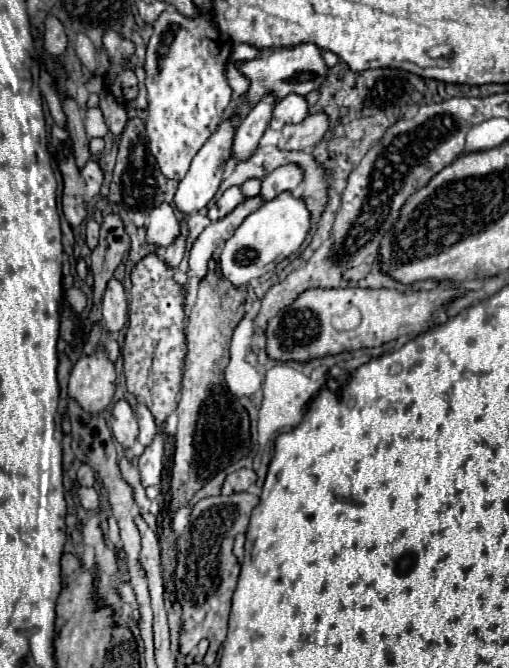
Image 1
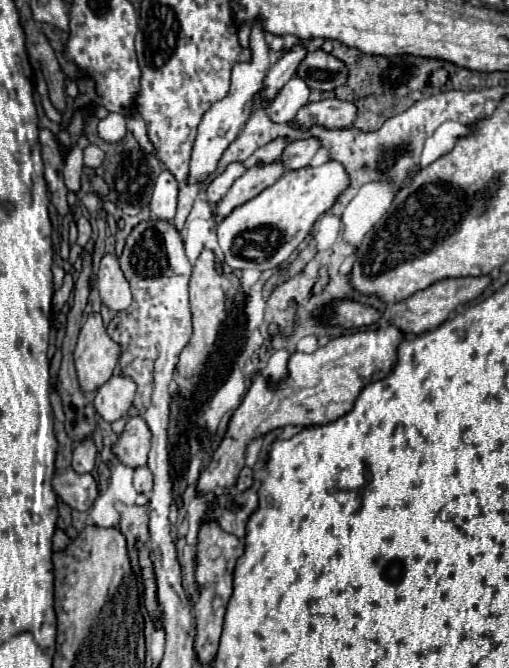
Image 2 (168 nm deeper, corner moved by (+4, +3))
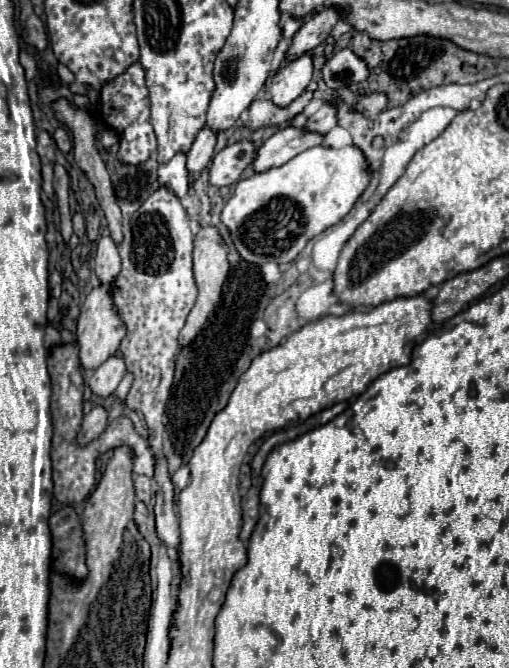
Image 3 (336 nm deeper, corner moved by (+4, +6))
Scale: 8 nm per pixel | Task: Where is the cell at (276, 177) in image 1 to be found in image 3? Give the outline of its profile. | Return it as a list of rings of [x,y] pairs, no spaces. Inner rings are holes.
[[[325,102],[305,124],[305,128],[317,128],[317,132],[329,132],[333,126],[337,126],[337,104]]]

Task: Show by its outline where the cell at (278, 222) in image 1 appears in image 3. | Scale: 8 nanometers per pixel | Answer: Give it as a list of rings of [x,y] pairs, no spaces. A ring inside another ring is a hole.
[[[349,144],[345,148],[313,146],[281,166],[273,166],[265,172],[257,172],[257,174],[251,174],[249,178],[239,180],[233,196],[227,200],[221,212],[221,220],[229,228],[235,248],[243,260],[251,264],[293,262],[303,252],[305,244],[311,238],[319,236],[323,230],[337,224],[353,208],[353,204],[367,188],[369,180],[371,180],[369,162],[355,144]]]

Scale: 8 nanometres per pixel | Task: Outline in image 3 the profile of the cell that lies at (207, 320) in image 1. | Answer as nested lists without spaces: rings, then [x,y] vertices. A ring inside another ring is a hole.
[[[203,226],[197,230],[195,234],[195,240],[193,240],[195,248],[193,248],[193,272],[195,272],[195,282],[197,282],[197,288],[199,288],[199,294],[197,294],[197,300],[195,300],[195,306],[191,308],[189,316],[187,316],[187,322],[181,330],[181,346],[187,346],[193,342],[193,338],[201,332],[203,324],[207,322],[209,314],[213,312],[213,308],[219,304],[219,298],[221,298],[221,290],[223,290],[223,282],[229,274],[229,260],[227,260],[227,254],[229,254],[229,248],[227,244],[223,242],[219,230],[215,226]]]

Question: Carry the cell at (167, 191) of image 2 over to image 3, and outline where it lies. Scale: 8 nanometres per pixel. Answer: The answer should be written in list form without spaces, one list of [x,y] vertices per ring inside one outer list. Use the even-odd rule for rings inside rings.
[[[177,152],[167,164],[159,166],[159,182],[173,188],[173,192],[177,192],[179,198],[183,198],[189,190],[189,172],[185,162],[185,152]]]

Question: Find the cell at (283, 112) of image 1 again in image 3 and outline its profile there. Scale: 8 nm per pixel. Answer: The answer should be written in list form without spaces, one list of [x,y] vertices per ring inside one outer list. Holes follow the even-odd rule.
[[[301,54],[299,58],[285,60],[279,72],[271,78],[271,96],[277,106],[287,106],[293,102],[309,84],[313,76],[311,54]]]

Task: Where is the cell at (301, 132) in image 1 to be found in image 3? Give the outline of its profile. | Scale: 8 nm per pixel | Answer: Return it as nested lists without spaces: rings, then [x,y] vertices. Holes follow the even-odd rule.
[[[375,92],[375,94],[365,96],[355,108],[359,112],[365,112],[365,116],[371,116],[371,114],[379,114],[379,112],[387,110],[387,104],[389,104],[387,94],[385,92]]]

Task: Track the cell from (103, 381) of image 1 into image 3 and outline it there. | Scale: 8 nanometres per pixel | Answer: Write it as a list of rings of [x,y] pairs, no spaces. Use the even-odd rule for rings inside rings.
[[[101,284],[93,288],[87,296],[85,302],[81,304],[81,316],[77,320],[77,342],[79,342],[79,360],[83,368],[97,368],[101,366],[109,356],[113,356],[119,348],[119,342],[125,336],[125,324],[119,318],[115,306],[113,306],[113,296],[111,296],[111,286]]]

